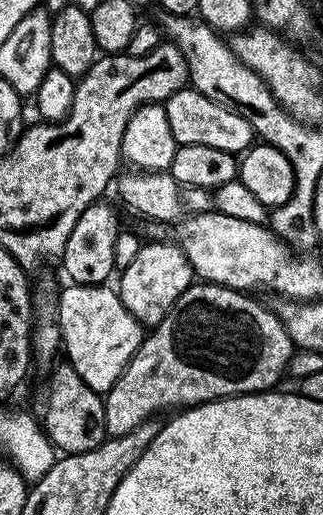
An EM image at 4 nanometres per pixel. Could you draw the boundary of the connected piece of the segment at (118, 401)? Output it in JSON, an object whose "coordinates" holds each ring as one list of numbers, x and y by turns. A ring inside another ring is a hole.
{"coordinates":[[193,283,189,289,182,291,182,295,178,295,174,307,170,307,168,314,145,336,144,342,140,344,138,351,132,356,130,363,114,383,114,387,110,387,110,391,103,394,104,422,108,437,121,437,126,435,126,431,134,431,134,427,138,427,138,423,153,420,157,415,160,415,156,413,162,412,163,409,183,411,193,405,205,405,208,401,217,401,220,397,238,397,241,393,262,393,279,386,276,384,279,383,280,376,286,373,286,370,291,366,294,346,286,327,278,319,276,312,269,306,267,309,262,302,255,301,252,297,255,296,239,289,227,289,221,285,207,283]]}

